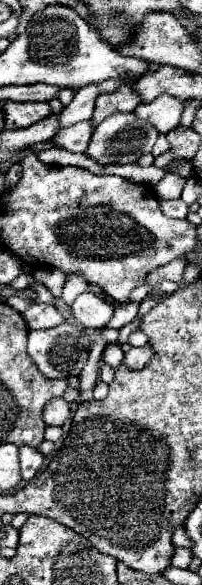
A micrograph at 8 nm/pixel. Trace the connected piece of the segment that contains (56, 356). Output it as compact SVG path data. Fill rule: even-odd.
M68 322L54 326L50 330L30 330L28 332L28 354L38 370L48 378L72 378L78 376L86 364L90 352L90 340L84 332Z

